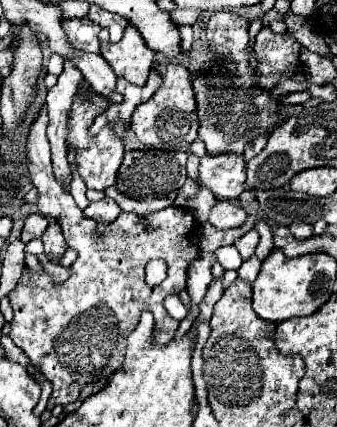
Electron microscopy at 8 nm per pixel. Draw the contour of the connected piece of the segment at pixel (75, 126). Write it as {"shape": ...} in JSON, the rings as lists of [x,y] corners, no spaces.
{"shape":[[[87,90],[83,94],[75,94],[73,98],[73,106],[69,110],[69,134],[67,134],[67,146],[71,146],[75,150],[75,164],[77,164],[77,172],[83,178],[83,182],[87,184],[87,188],[93,190],[105,190],[109,186],[115,184],[117,180],[117,170],[123,162],[123,140],[119,140],[113,134],[111,126],[105,126],[99,130],[99,134],[89,134],[89,126],[93,124],[93,120],[105,112],[105,104],[107,100],[95,92],[91,92],[91,98],[87,98]]]}

